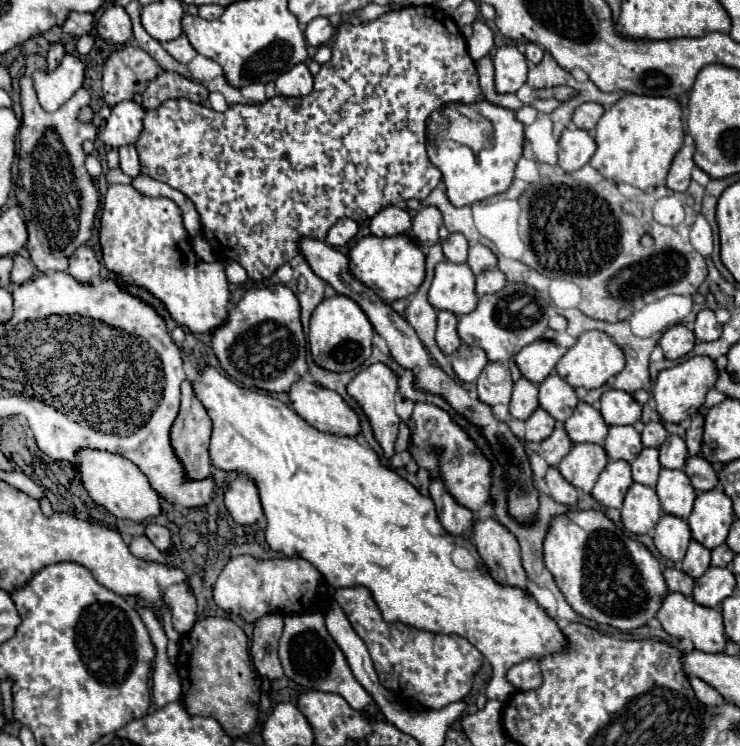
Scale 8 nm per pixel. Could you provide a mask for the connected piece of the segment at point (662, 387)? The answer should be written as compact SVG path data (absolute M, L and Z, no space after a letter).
M695 356L689 358L673 368L667 368L659 374L657 382L655 382L655 390L653 390L653 400L655 400L655 410L657 414L665 420L665 422L685 422L689 420L693 414L697 414L697 410L703 406L707 392L715 386L719 374L717 374L717 364L715 360L709 360L709 356Z

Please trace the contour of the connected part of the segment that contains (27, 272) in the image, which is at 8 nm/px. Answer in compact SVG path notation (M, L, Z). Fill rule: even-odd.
M19 254L13 256L13 260L15 260L15 266L11 270L11 282L13 284L23 284L23 282L31 280L33 274L35 274L33 262L27 260L27 258L23 258L23 256L19 256Z

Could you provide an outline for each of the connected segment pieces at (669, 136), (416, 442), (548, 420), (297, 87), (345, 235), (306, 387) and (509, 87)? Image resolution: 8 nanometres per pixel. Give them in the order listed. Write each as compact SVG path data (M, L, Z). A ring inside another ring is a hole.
M625 94L597 122L597 152L591 158L591 166L617 184L625 182L641 190L661 184L685 138L681 116L683 108L675 98Z
M425 402L415 404L409 424L411 424L409 452L417 460L419 468L427 468L431 476L441 474L451 496L471 512L477 512L489 500L489 492L493 484L493 464L483 456L483 452L475 446L469 434L459 424L455 424L445 410L433 404L425 404ZM429 418L435 418L437 422L437 428L433 432L423 430L423 422Z
M537 408L527 420L525 420L525 440L527 442L541 442L545 440L553 428L555 428L553 416L549 416L543 408Z
M297 64L289 72L281 74L275 84L281 96L307 96L313 90L313 76L307 64Z
M341 218L327 234L327 242L335 248L341 248L341 246L347 246L355 234L357 234L357 222L351 220L351 218Z
M303 378L291 386L289 400L293 410L321 432L349 438L361 434L357 412L333 390L315 386Z
M503 46L495 52L495 88L497 92L517 92L527 80L527 60L517 46Z

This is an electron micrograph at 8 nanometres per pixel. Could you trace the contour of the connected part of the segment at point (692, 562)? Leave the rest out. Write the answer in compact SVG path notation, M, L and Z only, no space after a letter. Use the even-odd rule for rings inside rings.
M691 540L689 550L681 562L681 570L693 578L699 578L709 568L709 560L711 560L711 550L699 544L697 540Z

